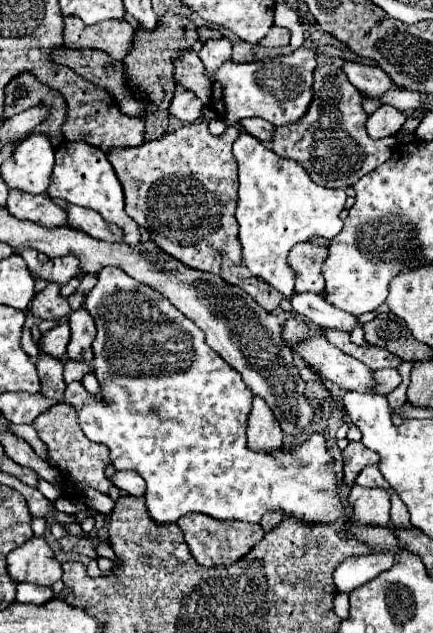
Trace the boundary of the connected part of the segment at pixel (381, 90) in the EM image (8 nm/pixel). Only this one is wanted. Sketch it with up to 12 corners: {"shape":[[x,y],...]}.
{"shape":[[345,62],[349,82],[377,102],[397,88],[377,66]]}

